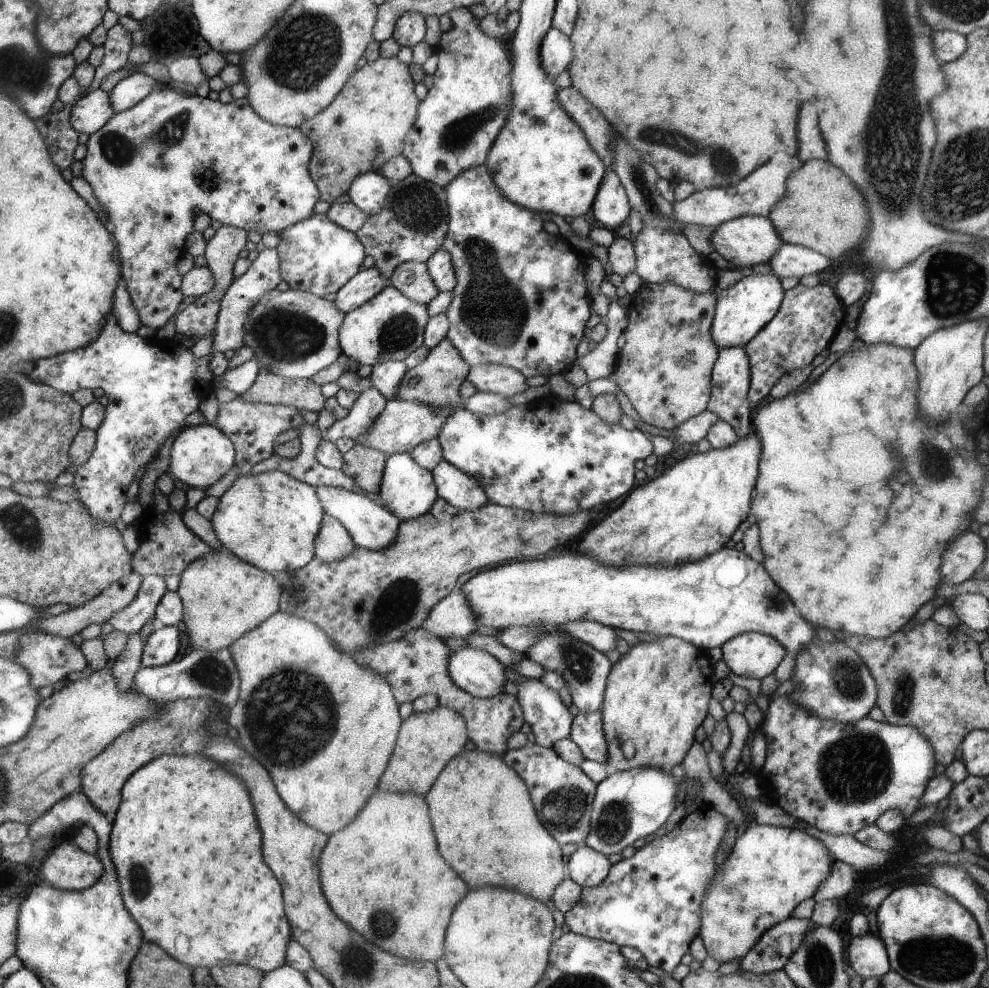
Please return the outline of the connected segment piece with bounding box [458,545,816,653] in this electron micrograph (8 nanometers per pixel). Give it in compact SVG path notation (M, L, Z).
M731 545L724 546L721 550L714 552L713 555L706 556L705 559L673 567L639 567L635 565L629 567L612 567L600 563L598 560L595 560L594 557L577 553L575 550L570 550L567 554L559 554L559 556L553 556L553 558L516 561L511 562L511 564L500 564L497 568L489 568L489 570L477 572L477 574L461 584L458 590L465 597L469 608L472 608L476 624L478 626L489 626L489 628L502 629L513 625L529 627L537 624L558 626L563 623L585 619L610 626L612 629L620 628L621 630L629 630L633 633L647 632L647 634L655 634L657 637L677 637L695 645L695 648L702 650L708 650L715 646L720 647L735 635L744 632L754 632L774 637L784 649L794 653L801 651L803 647L806 647L816 638L815 626L803 618L798 612L798 609L793 606L793 602L790 597L787 596L787 593L783 592L783 589L780 589L778 585L775 584L774 580L771 580L770 573L766 571L764 566L751 560L751 557L748 557L746 553L743 553L738 546Z

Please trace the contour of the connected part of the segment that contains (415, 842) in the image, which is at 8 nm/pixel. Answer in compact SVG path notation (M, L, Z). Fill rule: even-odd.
M379 790L371 796L371 804L359 812L359 820L347 824L343 832L331 834L329 840L331 844L327 844L327 852L324 848L321 854L323 862L319 864L318 872L323 872L322 893L335 916L396 957L432 963L441 959L449 917L455 904L465 896L467 886L437 852L425 800L417 794L389 794Z

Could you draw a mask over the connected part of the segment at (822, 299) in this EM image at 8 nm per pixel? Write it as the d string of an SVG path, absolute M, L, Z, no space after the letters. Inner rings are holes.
M820 283L812 287L797 284L786 290L774 318L742 346L751 365L751 392L747 392L747 400L752 405L763 400L785 371L809 365L817 354L825 350L833 331L844 323L844 316L843 303L829 286Z

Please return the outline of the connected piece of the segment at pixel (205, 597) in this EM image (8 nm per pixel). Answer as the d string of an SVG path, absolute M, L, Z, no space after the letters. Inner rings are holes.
M223 549L191 562L180 574L177 592L185 600L183 621L193 646L218 651L228 648L239 637L280 611L283 584L276 574Z

